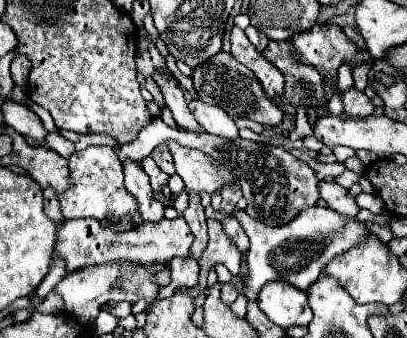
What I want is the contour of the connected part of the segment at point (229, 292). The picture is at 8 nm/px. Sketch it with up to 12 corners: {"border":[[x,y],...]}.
{"border":[[233,283],[221,285],[221,301],[231,305],[237,297]]}

